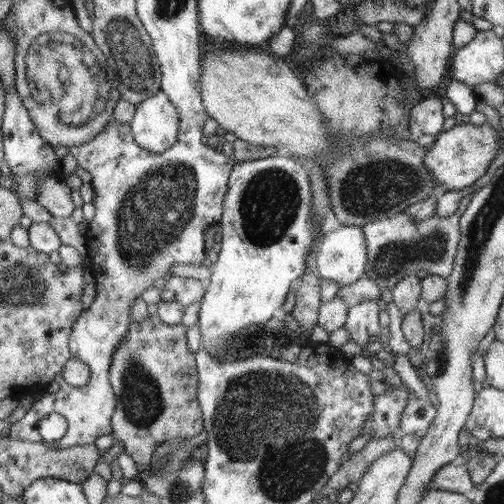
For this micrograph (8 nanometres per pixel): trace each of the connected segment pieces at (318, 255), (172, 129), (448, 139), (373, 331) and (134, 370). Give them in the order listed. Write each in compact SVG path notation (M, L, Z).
M340 225L335 231L318 240L312 258L313 271L322 279L336 282L339 286L346 286L356 282L364 276L367 263L366 239L360 226Z
M160 89L154 96L147 98L136 105L131 124L130 133L138 146L150 153L161 153L168 150L178 136L179 114L168 95Z
M488 122L480 126L467 123L440 133L438 140L428 148L425 163L437 182L439 193L459 191L465 186L473 186L478 178L484 176L500 150L498 134Z
M364 301L349 308L344 328L346 328L346 330L348 330L348 334L350 334L350 342L358 344L361 348L366 348L374 338L378 338L381 335L378 320L378 313L380 311L381 310L376 304L376 301Z
M157 313L148 315L142 322L132 320L128 336L112 356L110 384L116 397L116 410L110 419L110 428L114 442L122 443L123 451L132 456L141 477L148 474L153 452L163 442L173 438L194 438L202 432L203 418L197 400L197 376L195 354L188 350L187 330L184 326L163 324Z

